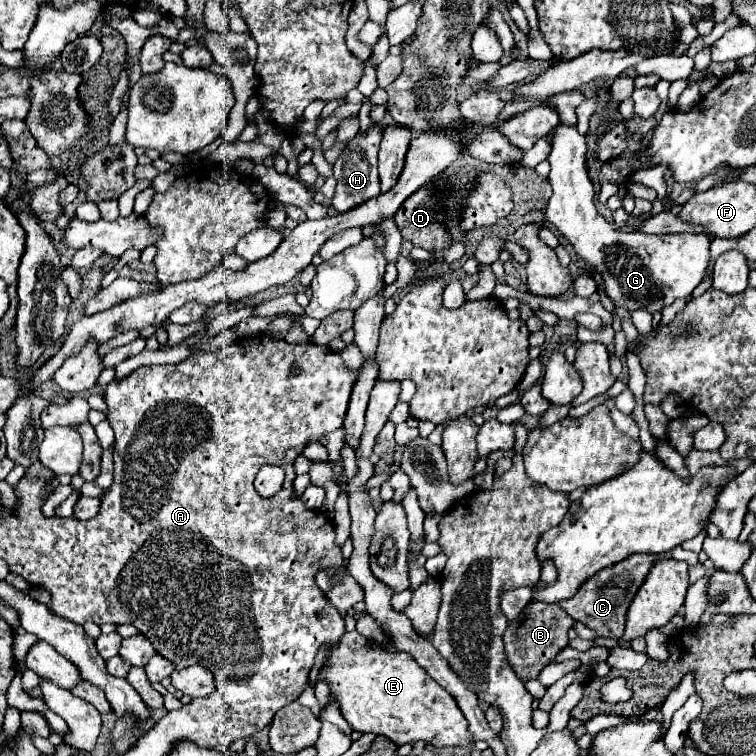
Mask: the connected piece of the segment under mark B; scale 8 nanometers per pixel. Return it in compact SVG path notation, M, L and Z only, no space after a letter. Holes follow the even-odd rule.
M529 603L525 607L523 615L519 615L519 619L515 619L503 633L505 657L507 657L509 665L513 667L515 675L523 683L529 679L537 679L541 669L545 665L549 665L561 649L565 649L569 645L567 633L571 627L573 627L573 619L559 605L543 607L543 603ZM511 629L515 633L515 641L511 641Z

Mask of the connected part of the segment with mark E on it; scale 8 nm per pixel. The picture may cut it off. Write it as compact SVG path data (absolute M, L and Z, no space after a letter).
M351 631L343 635L339 647L331 649L329 665L319 675L327 677L331 695L337 699L353 731L383 735L395 745L417 741L425 741L433 749L465 749L473 745L469 723L457 701L407 653L385 651L363 641L357 631Z

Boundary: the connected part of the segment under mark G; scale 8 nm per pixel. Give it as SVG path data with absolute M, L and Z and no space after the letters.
M559 123L551 133L551 151L547 161L551 163L549 183L553 185L553 195L549 199L545 217L549 223L557 227L557 231L569 239L573 245L573 251L583 257L587 263L591 263L599 273L603 273L605 291L613 299L615 305L619 305L625 311L635 309L647 309L651 313L661 311L663 307L671 305L679 297L691 297L693 289L703 281L707 265L709 265L709 245L711 237L703 233L673 233L673 235L647 235L641 231L617 231L611 223L607 223L595 207L595 191L593 183L589 181L587 169L585 169L585 137L577 131L573 125Z

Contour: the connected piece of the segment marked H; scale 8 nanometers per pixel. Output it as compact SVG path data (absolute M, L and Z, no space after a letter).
M373 123L373 127L369 129L369 133L365 137L353 137L347 145L347 151L343 151L343 155L337 159L333 171L335 171L335 179L337 179L337 193L331 201L331 205L345 213L351 211L359 205L363 205L369 199L379 195L379 174L377 169L377 153L379 153L379 143L381 143L381 127L379 123Z

